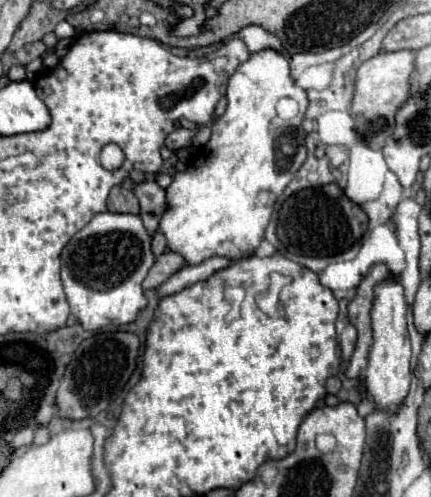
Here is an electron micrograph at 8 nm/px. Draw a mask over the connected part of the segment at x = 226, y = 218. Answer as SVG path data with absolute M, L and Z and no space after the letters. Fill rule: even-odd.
M264 49L242 63L228 81L226 99L228 107L224 115L212 123L212 135L204 145L204 152L186 170L172 173L172 183L166 187L166 213L160 217L158 231L166 237L170 251L186 257L186 265L198 265L214 255L240 259L254 253L264 239L264 229L274 213L276 199L306 161L306 133L300 123L308 107L308 97L304 89L294 85L288 61L280 53ZM282 97L290 97L300 105L298 115L288 121L276 113L276 103Z

